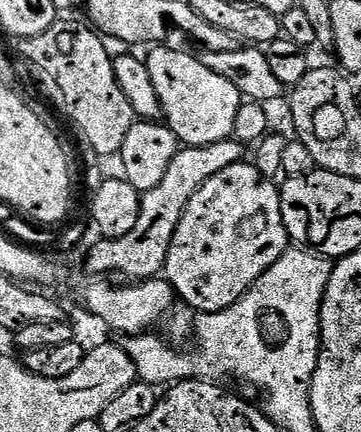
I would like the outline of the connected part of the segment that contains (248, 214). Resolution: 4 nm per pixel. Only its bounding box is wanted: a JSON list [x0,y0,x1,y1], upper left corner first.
[163,160,289,314]

